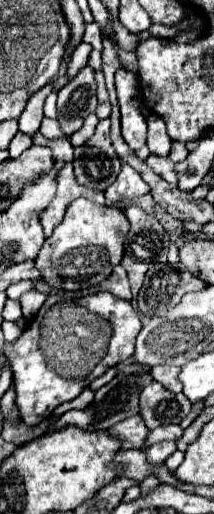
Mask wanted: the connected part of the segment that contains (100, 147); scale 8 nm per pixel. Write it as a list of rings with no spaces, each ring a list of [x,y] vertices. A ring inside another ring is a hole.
[[[101,119],[97,129],[95,129],[95,135],[85,145],[75,147],[73,167],[75,167],[75,177],[77,177],[79,185],[83,185],[83,187],[105,191],[113,183],[113,179],[121,171],[121,161],[119,161],[113,145],[111,145],[111,139],[109,139],[109,119]]]

